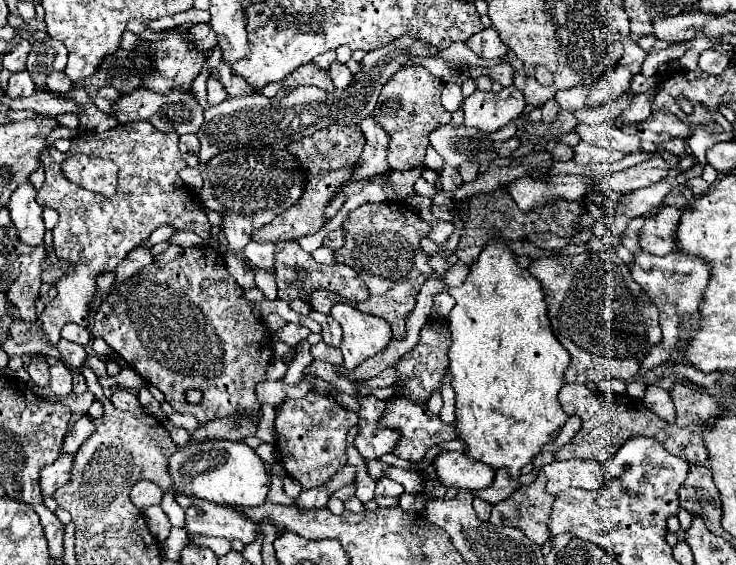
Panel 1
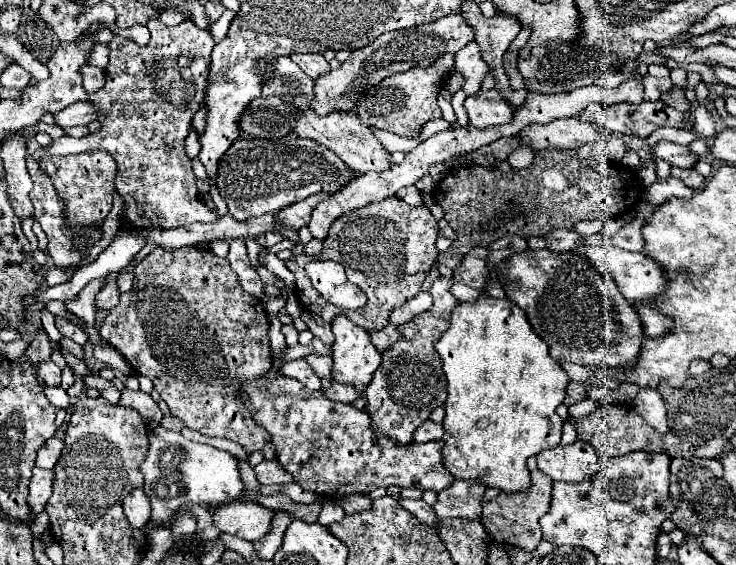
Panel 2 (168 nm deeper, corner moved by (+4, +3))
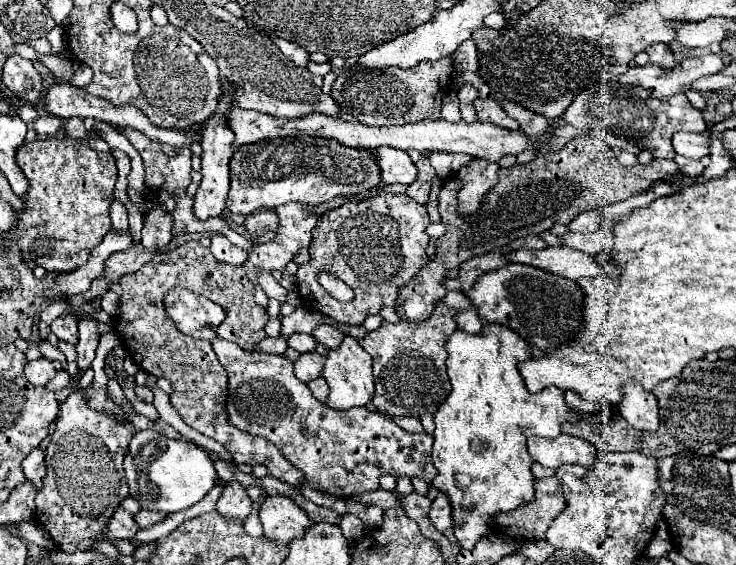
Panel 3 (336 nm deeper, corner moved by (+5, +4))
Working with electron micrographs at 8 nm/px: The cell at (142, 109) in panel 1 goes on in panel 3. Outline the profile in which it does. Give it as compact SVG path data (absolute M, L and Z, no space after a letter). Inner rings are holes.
M46 114L46 116L40 116L40 118L34 122L34 130L36 130L38 134L44 132L44 134L48 134L48 136L56 136L56 134L64 128L66 122L68 122L68 120L60 118L60 116L50 116L50 114Z

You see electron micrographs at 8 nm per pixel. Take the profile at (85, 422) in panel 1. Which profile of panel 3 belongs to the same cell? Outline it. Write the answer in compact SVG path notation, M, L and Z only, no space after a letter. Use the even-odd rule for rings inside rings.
M38 446L34 448L22 462L22 470L26 474L26 480L32 480L36 488L40 488L40 482L46 474L46 466L44 466L44 450Z

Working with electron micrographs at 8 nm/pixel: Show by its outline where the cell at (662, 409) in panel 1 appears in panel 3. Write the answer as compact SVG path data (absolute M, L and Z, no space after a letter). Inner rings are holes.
M640 382L624 384L624 400L620 402L620 414L628 420L630 426L636 426L638 430L658 430L660 416L656 396L652 392L646 392Z

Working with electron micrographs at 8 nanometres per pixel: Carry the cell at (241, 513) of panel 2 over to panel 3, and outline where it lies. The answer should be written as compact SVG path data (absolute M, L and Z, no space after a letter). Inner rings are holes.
M268 496L258 508L258 518L264 526L264 536L282 544L302 536L304 530L312 526L306 512L286 496Z

